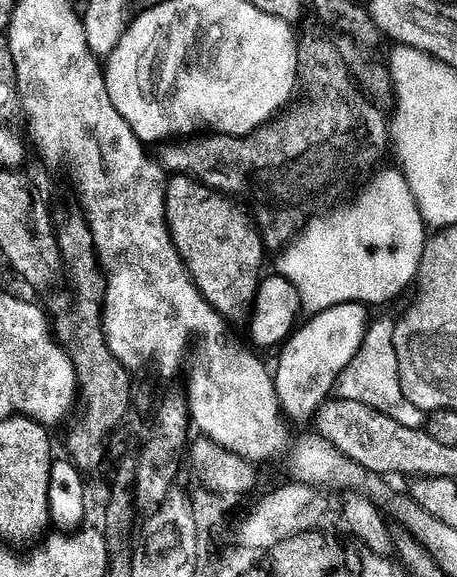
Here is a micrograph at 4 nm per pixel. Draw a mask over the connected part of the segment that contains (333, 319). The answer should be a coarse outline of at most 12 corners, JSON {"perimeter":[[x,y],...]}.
{"perimeter":[[365,304],[315,314],[286,339],[273,384],[313,418],[363,347]]}

